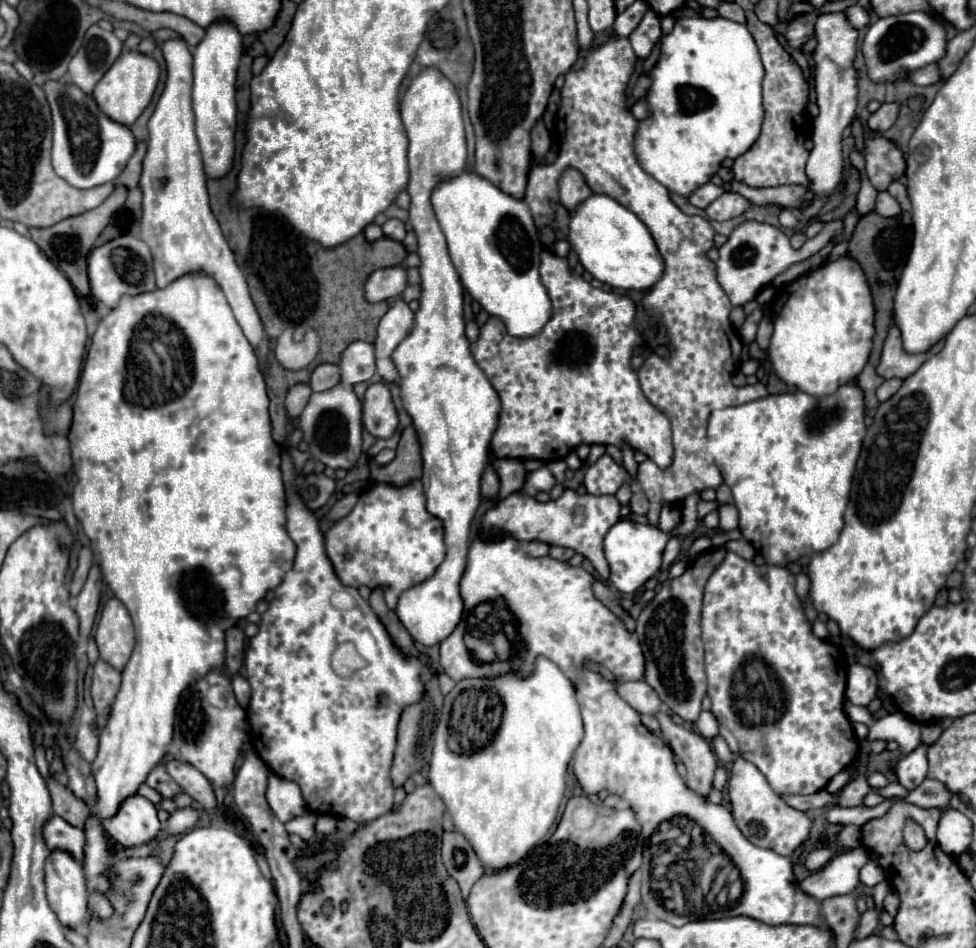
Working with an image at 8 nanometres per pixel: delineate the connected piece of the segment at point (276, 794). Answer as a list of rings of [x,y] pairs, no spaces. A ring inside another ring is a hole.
[[[275,773],[269,775],[265,797],[267,797],[267,803],[269,803],[271,811],[275,813],[275,817],[281,819],[283,823],[287,823],[307,811],[299,785],[293,781],[281,779]]]

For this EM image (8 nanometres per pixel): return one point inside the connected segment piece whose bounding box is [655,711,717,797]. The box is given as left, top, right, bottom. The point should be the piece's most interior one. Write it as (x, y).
(696, 753)

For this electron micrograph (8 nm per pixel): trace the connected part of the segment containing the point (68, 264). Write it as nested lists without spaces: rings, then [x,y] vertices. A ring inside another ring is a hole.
[[[119,183],[119,185],[115,185],[113,193],[105,199],[105,203],[101,207],[85,211],[83,215],[75,215],[75,217],[63,219],[63,221],[51,225],[51,227],[29,229],[31,239],[41,247],[41,251],[49,257],[49,261],[67,275],[67,279],[71,281],[71,285],[75,287],[79,297],[89,297],[91,295],[89,279],[87,279],[87,255],[89,255],[95,239],[99,237],[99,233],[109,225],[111,217],[123,207],[125,199],[127,199],[127,187]]]

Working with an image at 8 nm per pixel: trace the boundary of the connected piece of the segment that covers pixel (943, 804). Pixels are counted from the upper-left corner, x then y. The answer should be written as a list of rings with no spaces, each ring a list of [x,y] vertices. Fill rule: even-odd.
[[[925,779],[917,789],[913,789],[905,801],[923,809],[947,809],[951,803],[951,791],[937,779]]]

